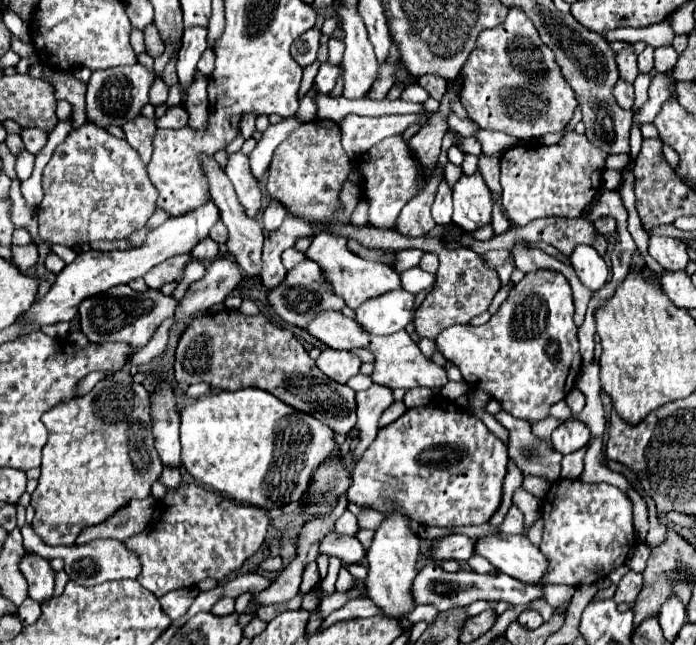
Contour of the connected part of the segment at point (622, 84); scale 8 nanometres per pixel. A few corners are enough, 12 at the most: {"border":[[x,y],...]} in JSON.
{"border":[[618,79],[612,93],[622,109],[632,109],[634,87]]}

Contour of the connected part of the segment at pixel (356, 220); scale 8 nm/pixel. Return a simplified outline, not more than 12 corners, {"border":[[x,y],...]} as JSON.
{"border":[[360,197],[352,211],[354,225],[366,225],[368,201]]}

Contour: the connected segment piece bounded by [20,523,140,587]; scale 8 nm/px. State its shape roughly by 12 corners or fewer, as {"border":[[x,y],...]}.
{"border":[[30,523],[24,547],[62,557],[78,585],[136,579],[140,559],[124,541],[48,547]]}

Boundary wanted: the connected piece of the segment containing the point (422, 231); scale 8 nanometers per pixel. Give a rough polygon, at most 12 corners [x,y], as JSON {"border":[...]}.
{"border":[[456,133],[442,140],[439,168],[432,181],[400,211],[394,231],[424,237],[436,227],[431,215],[436,187]]}

